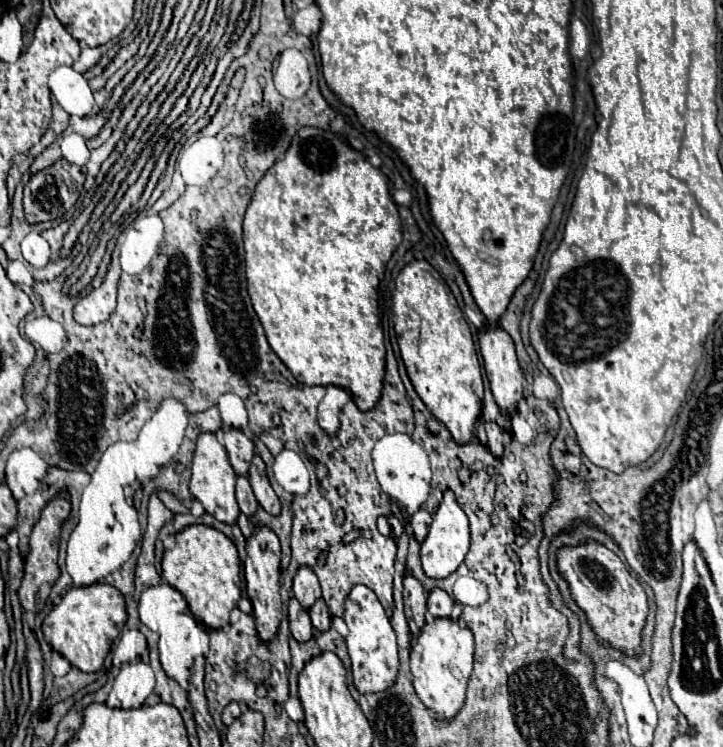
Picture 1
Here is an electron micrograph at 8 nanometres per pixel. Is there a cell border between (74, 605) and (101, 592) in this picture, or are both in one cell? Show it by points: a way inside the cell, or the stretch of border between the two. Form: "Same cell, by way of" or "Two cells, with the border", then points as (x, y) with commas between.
Same cell, by way of (86, 598)

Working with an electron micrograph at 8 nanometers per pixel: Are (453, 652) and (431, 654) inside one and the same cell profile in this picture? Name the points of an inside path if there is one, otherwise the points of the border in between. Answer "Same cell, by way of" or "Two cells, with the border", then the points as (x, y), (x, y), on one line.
Same cell, by way of (442, 651)

